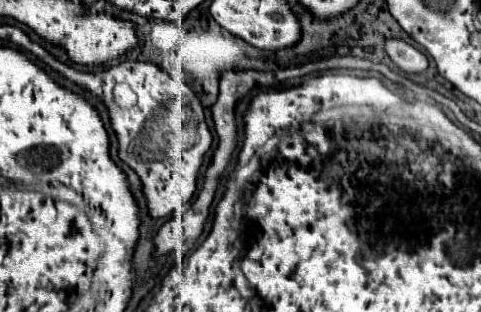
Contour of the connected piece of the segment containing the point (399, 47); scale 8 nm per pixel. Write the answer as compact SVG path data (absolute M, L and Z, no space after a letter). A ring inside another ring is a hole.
M387 40L385 52L389 54L391 62L405 74L423 74L429 68L427 56L403 40Z

